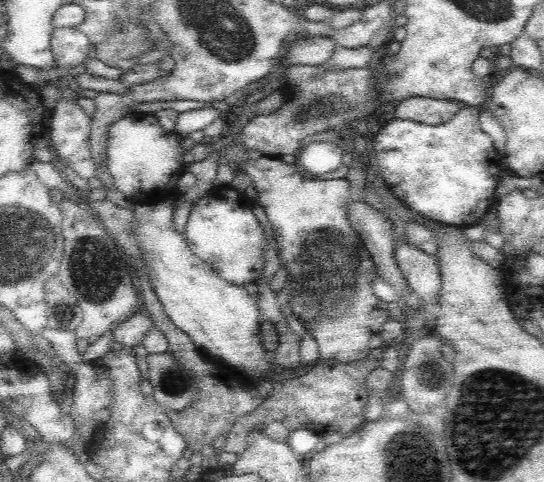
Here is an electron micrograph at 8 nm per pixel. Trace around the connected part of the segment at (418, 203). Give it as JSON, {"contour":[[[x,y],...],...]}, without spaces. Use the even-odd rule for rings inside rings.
{"contour":[[[467,106],[445,124],[435,126],[396,118],[371,138],[384,185],[409,211],[427,220],[464,227],[479,222],[495,203],[501,166],[492,139],[480,126],[477,108]]]}

